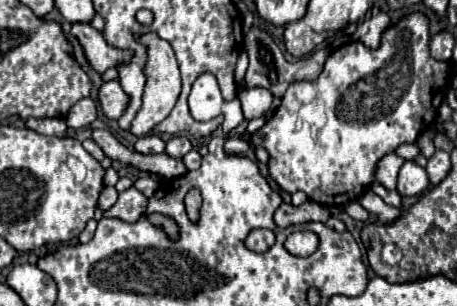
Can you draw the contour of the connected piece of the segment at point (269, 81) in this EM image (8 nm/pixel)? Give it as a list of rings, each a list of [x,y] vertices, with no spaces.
[[[252,26],[252,30],[246,34],[244,42],[246,42],[246,52],[248,52],[248,58],[250,58],[250,66],[246,70],[242,88],[266,88],[276,98],[280,98],[284,94],[284,90],[294,80],[314,80],[320,74],[320,70],[324,66],[324,60],[328,56],[326,48],[318,48],[316,52],[312,52],[310,56],[306,56],[306,58],[298,60],[298,62],[286,62],[282,50],[276,46],[276,42],[266,32],[258,30],[256,26]]]

